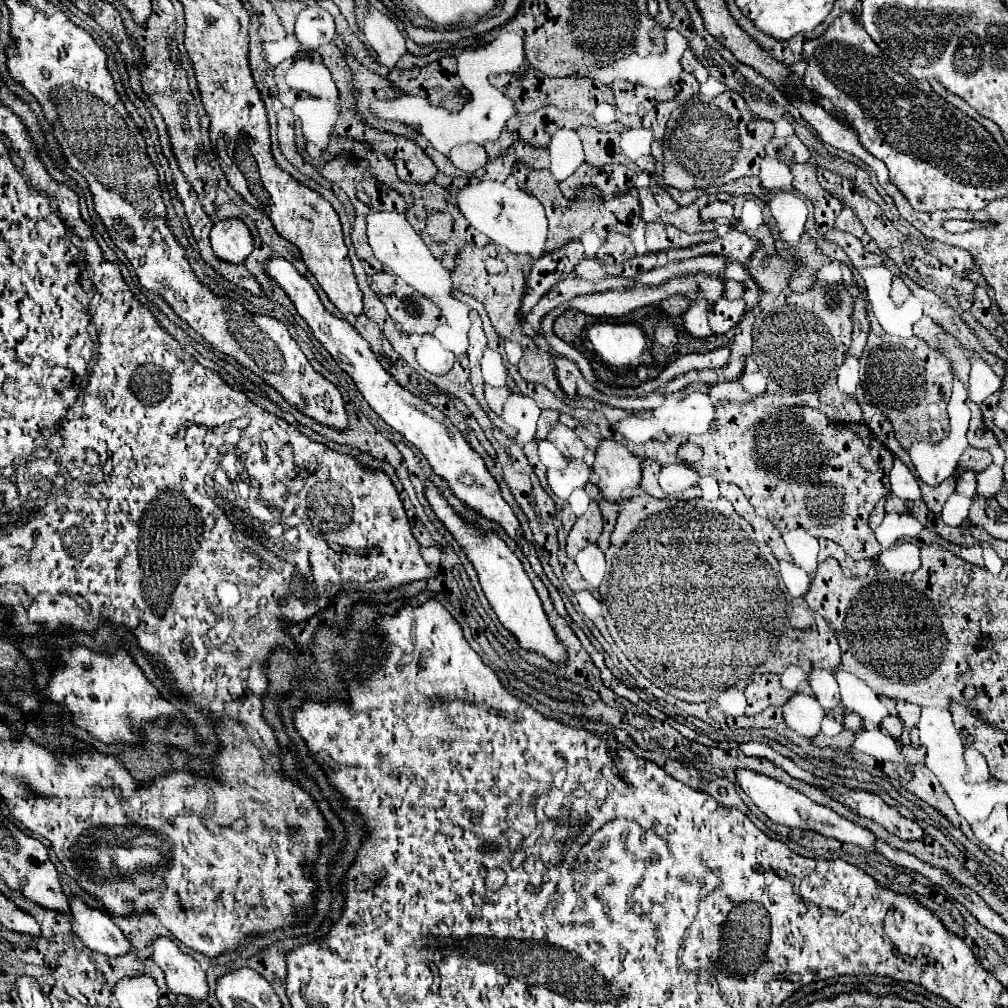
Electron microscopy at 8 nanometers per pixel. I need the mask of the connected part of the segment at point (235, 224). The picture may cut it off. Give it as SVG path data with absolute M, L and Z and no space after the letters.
M228 217L212 227L210 245L220 259L242 263L254 249L254 237L242 219Z

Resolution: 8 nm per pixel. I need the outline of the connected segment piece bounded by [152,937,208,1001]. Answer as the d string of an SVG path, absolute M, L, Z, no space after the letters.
M152 939L152 961L164 971L166 985L172 993L198 1001L206 999L208 985L202 967L190 955L182 953L172 939Z

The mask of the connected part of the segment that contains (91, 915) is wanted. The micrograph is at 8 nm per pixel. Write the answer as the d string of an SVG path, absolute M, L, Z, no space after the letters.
M76 895L70 897L68 921L72 933L92 951L104 953L108 957L116 957L130 949L128 941L124 939L120 929L112 923L106 911L86 905Z

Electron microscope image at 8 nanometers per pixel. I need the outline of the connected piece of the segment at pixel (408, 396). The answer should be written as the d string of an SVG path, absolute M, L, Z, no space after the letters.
M272 257L266 265L266 273L272 279L276 279L276 283L286 291L286 295L294 303L298 315L310 325L314 337L326 347L326 351L332 355L332 359L352 377L352 381L356 383L358 391L364 395L368 405L390 427L394 427L398 433L402 433L412 445L416 445L426 455L432 469L448 481L448 485L456 493L456 497L462 499L468 507L480 511L486 519L500 523L508 533L512 529L520 529L518 517L514 515L512 507L502 499L500 487L494 481L494 477L488 473L484 459L470 447L470 443L452 425L452 421L440 409L432 407L424 399L420 399L420 397L412 395L408 389L400 387L396 383L396 379L392 379L392 375L388 375L388 371L384 371L382 363L372 355L368 341L362 339L348 321L338 319L324 309L312 283L306 277L302 277L290 261L280 259L280 257Z

